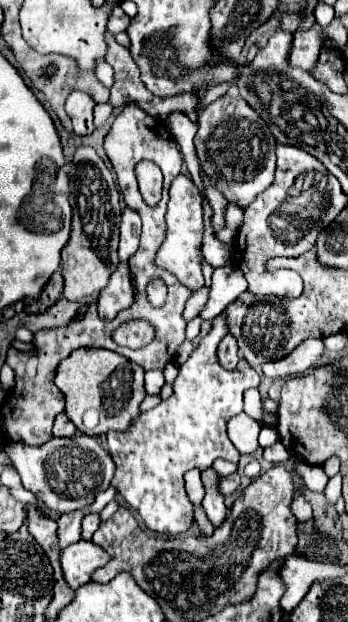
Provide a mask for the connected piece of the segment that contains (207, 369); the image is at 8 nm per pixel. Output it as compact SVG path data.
M218 316L210 334L202 338L200 346L180 366L174 394L144 412L130 430L108 432L108 452L116 464L112 486L130 508L138 510L144 526L152 532L178 536L192 526L194 506L184 490L184 472L192 468L204 472L216 458L234 464L240 460L240 452L228 440L226 424L232 416L243 412L244 390L258 388L260 374L254 368L228 372L220 366L216 346L226 334L226 320Z

